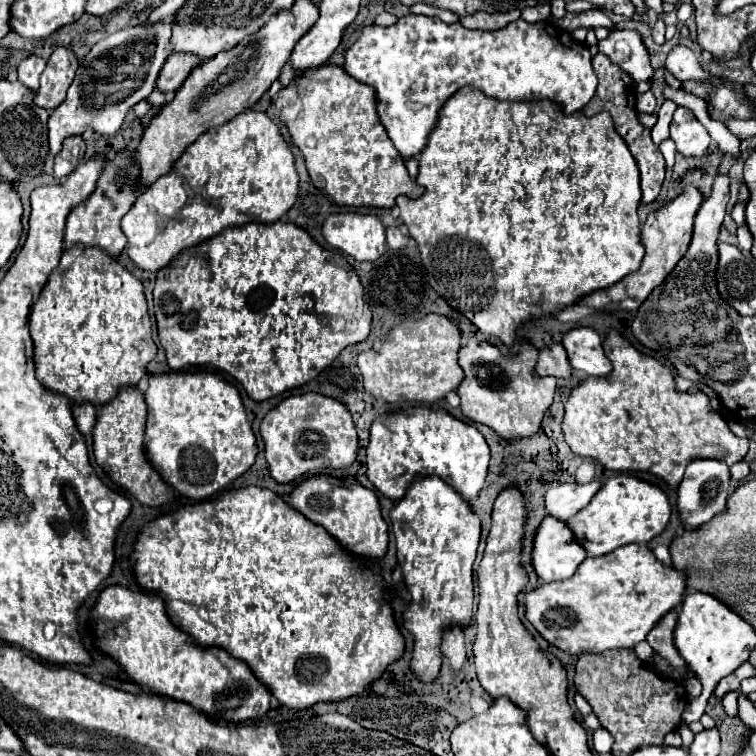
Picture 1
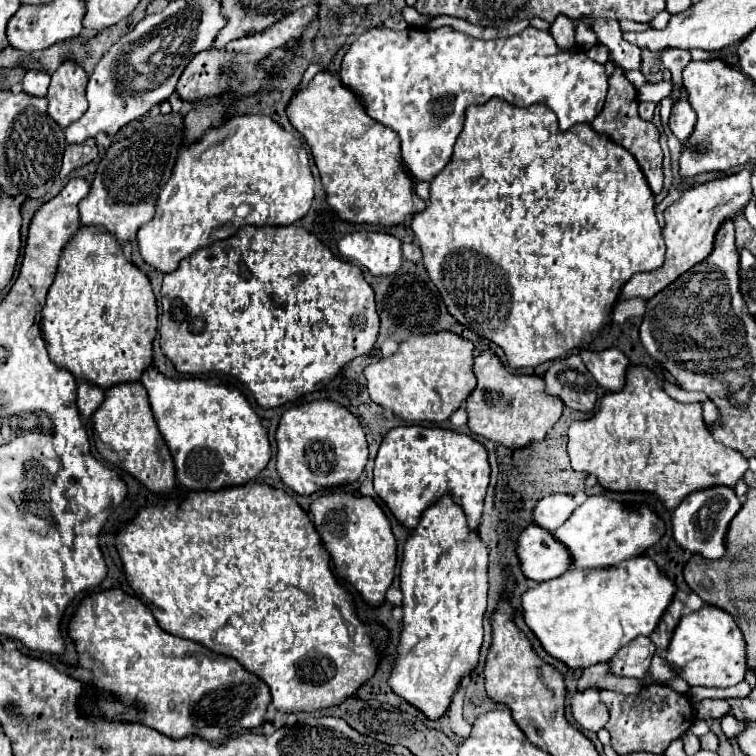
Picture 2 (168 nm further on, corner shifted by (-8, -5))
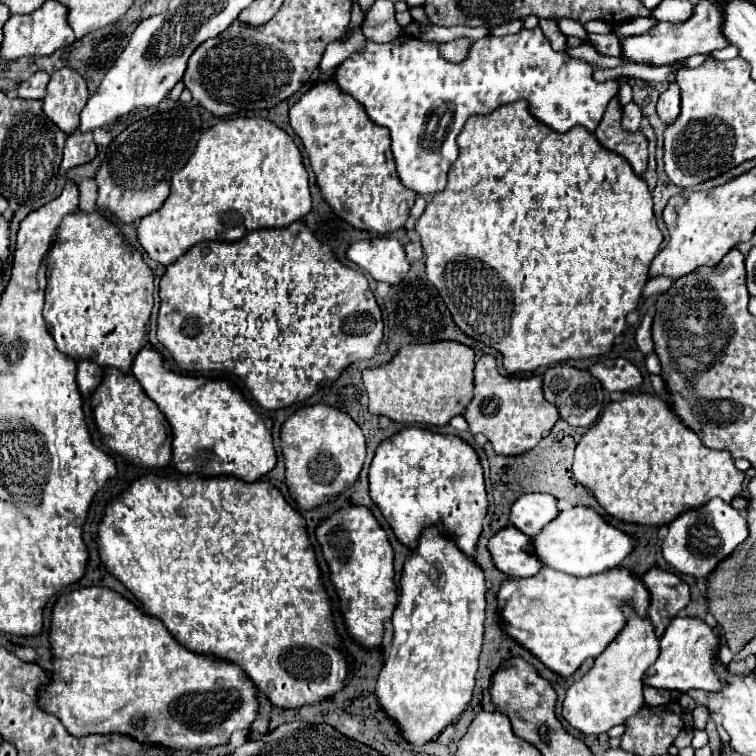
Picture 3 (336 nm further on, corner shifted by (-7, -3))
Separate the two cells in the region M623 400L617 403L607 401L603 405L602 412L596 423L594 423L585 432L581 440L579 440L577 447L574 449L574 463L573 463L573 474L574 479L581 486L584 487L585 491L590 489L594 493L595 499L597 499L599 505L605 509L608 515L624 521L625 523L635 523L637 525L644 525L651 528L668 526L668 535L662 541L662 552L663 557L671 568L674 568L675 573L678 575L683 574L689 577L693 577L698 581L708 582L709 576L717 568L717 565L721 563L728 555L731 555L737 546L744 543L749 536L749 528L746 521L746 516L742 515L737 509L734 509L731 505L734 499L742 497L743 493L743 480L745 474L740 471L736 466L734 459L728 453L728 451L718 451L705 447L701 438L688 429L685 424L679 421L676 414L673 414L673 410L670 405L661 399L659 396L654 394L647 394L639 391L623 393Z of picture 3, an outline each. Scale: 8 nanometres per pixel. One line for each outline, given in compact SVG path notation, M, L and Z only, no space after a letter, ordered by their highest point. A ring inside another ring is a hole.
M634 391L623 393L622 399L603 405L600 417L574 449L574 479L585 491L590 489L594 493L608 515L625 523L659 528L668 526L686 511L703 507L713 498L731 504L742 497L745 474L735 466L728 451L705 447L701 438L679 421L670 405L657 395Z
M713 498L699 509L686 511L673 520L668 529L668 535L662 541L664 559L678 575L687 575L705 582L708 582L717 565L731 555L749 536L746 516L721 498Z

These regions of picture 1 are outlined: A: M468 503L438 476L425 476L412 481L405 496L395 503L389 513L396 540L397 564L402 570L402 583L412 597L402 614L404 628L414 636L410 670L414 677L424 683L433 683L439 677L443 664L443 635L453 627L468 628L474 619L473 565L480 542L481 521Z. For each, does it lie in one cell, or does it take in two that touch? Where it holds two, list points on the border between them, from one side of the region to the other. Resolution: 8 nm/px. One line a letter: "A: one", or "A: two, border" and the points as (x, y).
A: one

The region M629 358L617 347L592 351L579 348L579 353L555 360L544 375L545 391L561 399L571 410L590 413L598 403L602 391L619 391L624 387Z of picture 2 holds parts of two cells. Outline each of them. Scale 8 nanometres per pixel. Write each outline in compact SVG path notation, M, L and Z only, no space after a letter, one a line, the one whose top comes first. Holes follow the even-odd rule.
M617 347L592 351L579 348L586 369L598 382L601 391L619 391L624 387L629 358Z
M579 353L555 360L543 379L545 391L561 399L571 410L593 412L602 393Z

